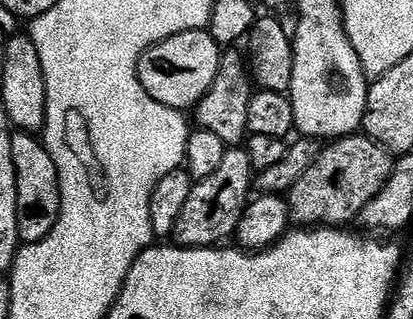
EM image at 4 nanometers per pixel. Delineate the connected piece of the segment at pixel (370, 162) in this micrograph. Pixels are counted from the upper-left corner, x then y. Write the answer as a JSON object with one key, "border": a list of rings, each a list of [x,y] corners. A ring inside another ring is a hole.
{"border":[[[364,133],[330,141],[326,146],[287,195],[289,217],[301,228],[345,228],[348,222],[356,223],[363,208],[383,192],[383,184],[393,171],[394,159],[389,151]]]}

